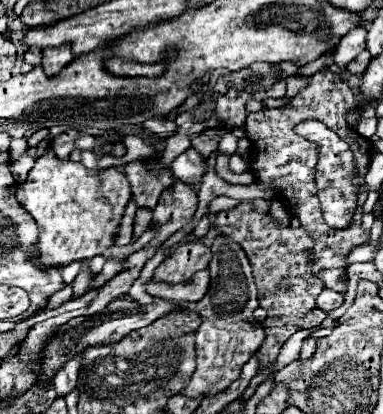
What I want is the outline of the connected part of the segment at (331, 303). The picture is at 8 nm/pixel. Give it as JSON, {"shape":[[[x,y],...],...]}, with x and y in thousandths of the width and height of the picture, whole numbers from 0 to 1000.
{"shape":[[[846,698],[830,722],[825,722],[825,737],[841,746],[841,751],[867,751],[867,746],[883,746],[888,737],[898,732],[898,713],[893,708],[877,708],[867,698]]]}

